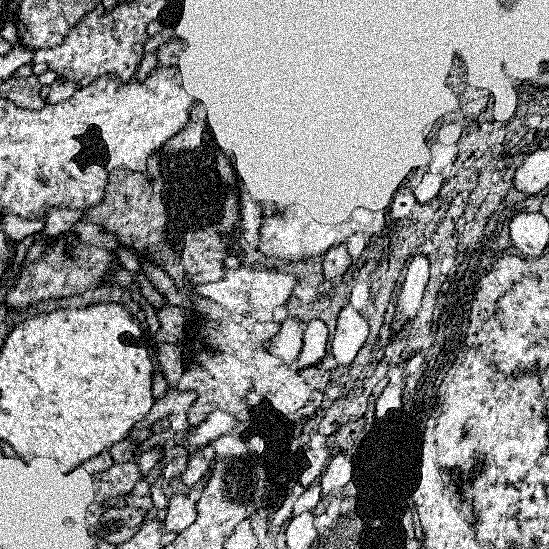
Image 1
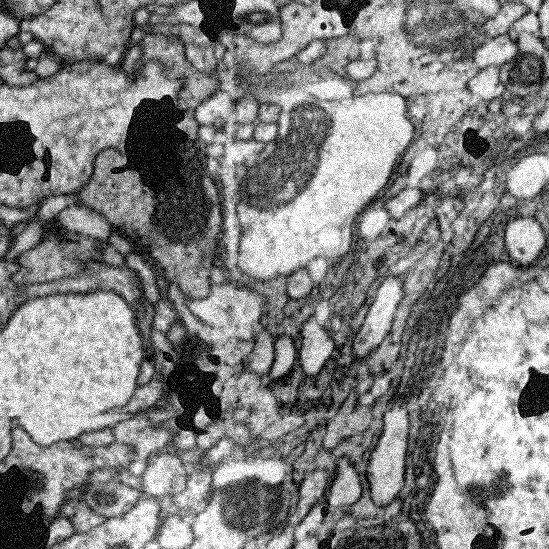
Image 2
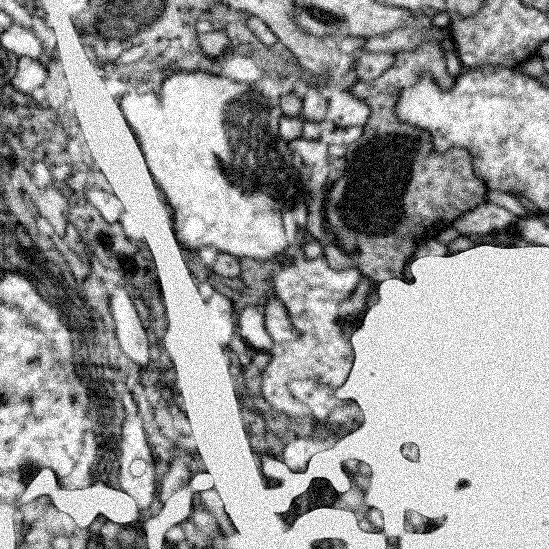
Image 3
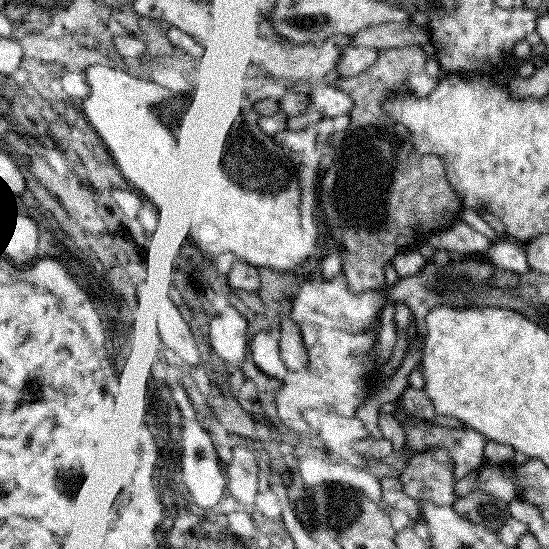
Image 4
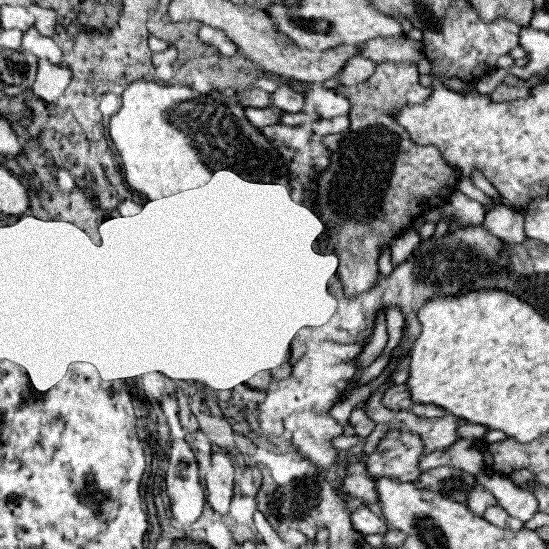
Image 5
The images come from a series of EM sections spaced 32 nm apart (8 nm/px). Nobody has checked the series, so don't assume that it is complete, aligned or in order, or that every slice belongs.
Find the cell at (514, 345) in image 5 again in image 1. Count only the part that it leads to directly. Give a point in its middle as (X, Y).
(75, 383)

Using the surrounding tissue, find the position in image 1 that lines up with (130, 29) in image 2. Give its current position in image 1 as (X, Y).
(139, 45)

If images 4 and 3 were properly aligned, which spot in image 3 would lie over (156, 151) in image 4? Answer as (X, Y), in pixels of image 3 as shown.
(186, 138)

